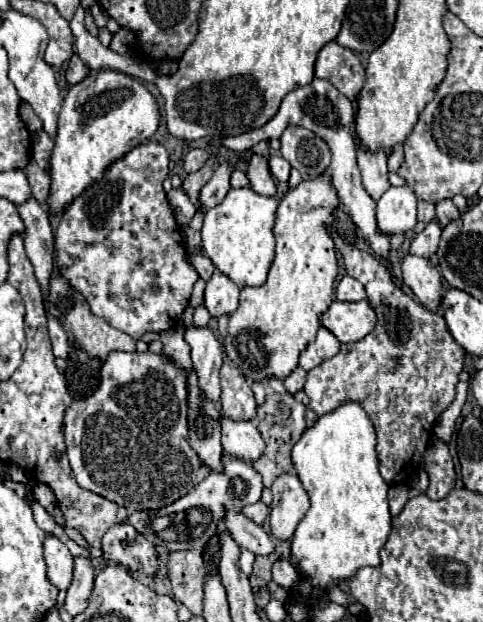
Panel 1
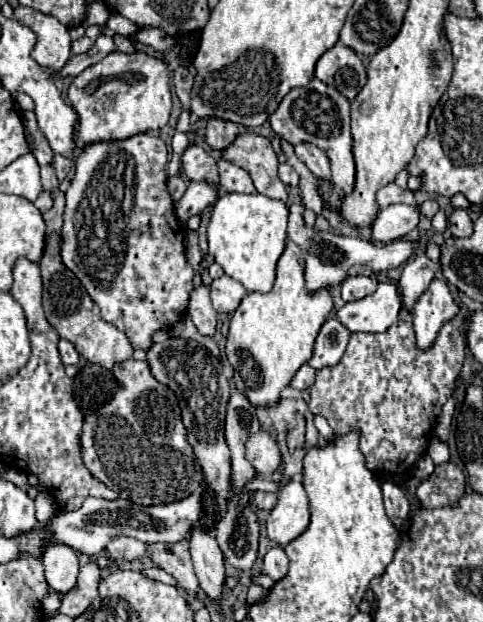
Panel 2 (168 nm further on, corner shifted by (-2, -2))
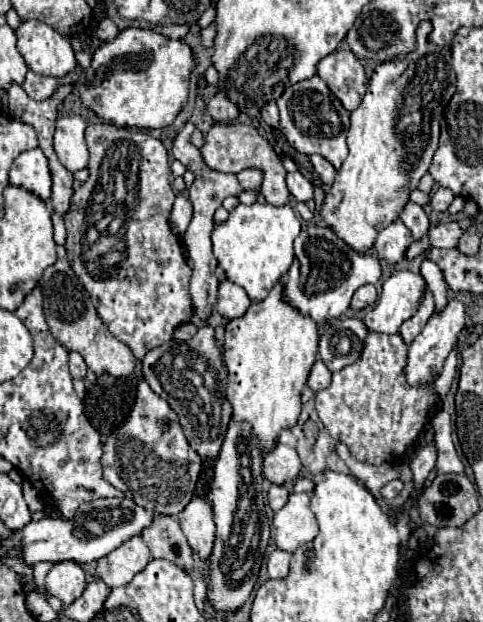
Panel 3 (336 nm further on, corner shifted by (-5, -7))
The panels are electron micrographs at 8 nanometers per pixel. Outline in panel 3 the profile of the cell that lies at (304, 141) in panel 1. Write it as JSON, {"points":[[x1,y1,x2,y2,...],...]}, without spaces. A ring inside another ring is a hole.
{"points":[[319,154,309,156,309,160,311,160,315,172,319,174,321,184,323,184,323,186,331,186,333,180,335,180,335,168,333,168,333,164,331,164,329,160,325,160,323,156,319,156]]}

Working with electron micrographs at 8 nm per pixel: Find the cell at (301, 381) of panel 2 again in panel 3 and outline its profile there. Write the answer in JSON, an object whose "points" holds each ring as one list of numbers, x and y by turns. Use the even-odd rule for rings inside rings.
{"points":[[317,360,315,362,315,366,311,368,311,374,309,374,309,380,307,380,307,386,311,388,311,390,323,390,323,388,327,388,329,384,331,384,331,372,327,370,327,366,321,362,321,360]]}

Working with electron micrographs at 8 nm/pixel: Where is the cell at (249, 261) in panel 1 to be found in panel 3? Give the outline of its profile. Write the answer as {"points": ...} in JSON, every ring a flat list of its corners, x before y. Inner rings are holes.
{"points":[[239,204,227,218,227,222,213,230,213,254,223,266,227,280,245,288,251,302,263,300,269,290,281,280,293,262,293,240,301,232,301,218,285,204,281,208,271,204]]}

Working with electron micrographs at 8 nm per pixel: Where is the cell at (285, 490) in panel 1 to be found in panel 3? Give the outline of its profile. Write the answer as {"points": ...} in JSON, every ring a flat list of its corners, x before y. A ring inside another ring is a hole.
{"points":[[293,492,287,504,273,518,273,540,277,548,285,552,295,552,305,542,311,542,317,536,317,518,309,508,307,492]]}

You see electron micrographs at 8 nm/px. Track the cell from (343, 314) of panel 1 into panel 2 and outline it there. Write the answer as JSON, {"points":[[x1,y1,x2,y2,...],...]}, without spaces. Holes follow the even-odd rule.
{"points":[[380,283,374,295,340,307,336,311,336,319,350,333,382,333,396,321,400,307,402,299,396,293,394,285]]}

